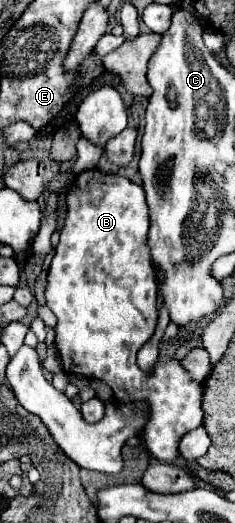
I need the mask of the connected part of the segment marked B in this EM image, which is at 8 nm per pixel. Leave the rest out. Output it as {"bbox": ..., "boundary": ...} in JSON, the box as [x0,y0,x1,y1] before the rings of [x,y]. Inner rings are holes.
{"bbox":[46,172,202,462],"boundary":[[[84,172],[84,186],[78,182],[68,194],[68,214],[60,230],[60,244],[48,268],[46,306],[56,314],[56,348],[62,358],[64,372],[86,378],[104,380],[118,402],[146,402],[150,408],[148,422],[142,430],[144,444],[162,462],[178,458],[180,438],[198,428],[202,416],[202,382],[194,380],[174,356],[158,356],[150,372],[142,372],[136,364],[136,352],[152,338],[158,322],[158,282],[148,250],[148,206],[142,186],[122,176]]]}

